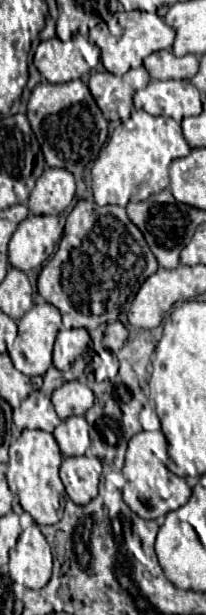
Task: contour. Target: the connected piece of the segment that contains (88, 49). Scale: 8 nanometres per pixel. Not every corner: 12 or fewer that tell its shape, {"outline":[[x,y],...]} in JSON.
{"outline":[[78,33],[39,43],[33,63],[49,83],[98,66],[100,49]]}

